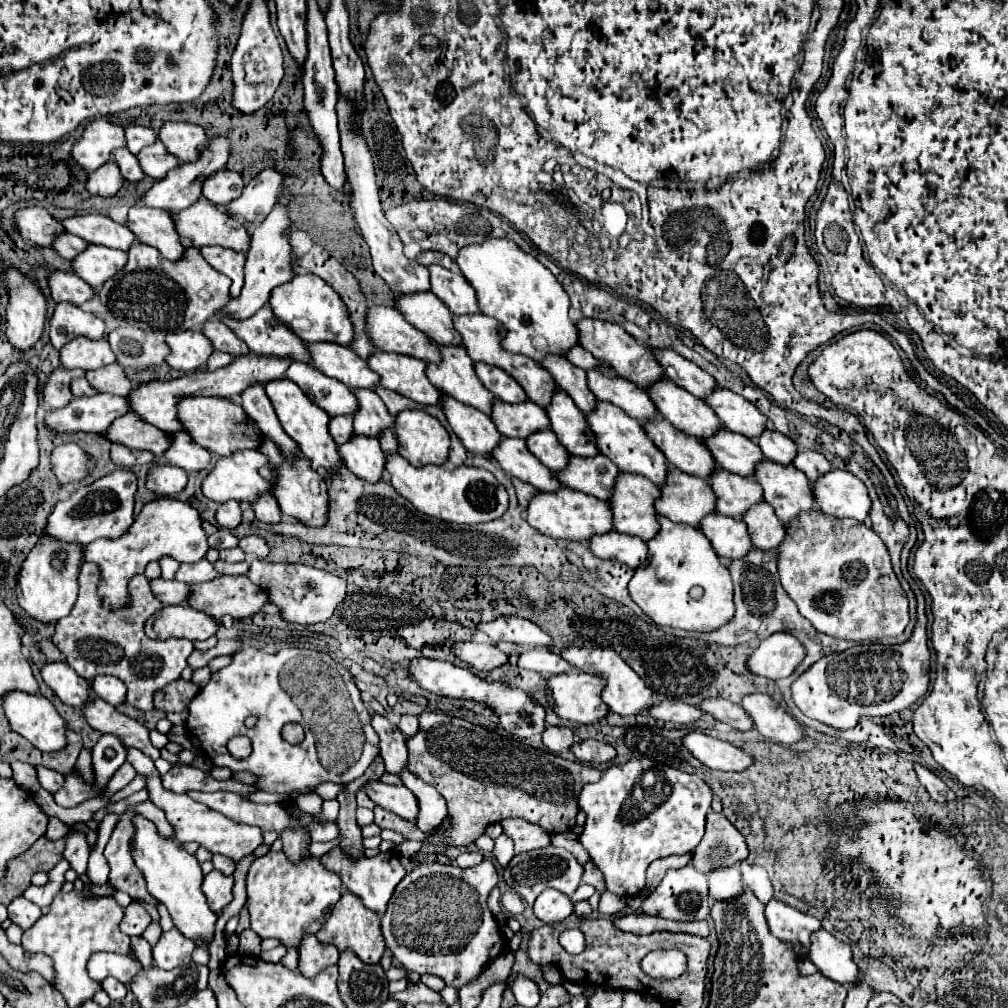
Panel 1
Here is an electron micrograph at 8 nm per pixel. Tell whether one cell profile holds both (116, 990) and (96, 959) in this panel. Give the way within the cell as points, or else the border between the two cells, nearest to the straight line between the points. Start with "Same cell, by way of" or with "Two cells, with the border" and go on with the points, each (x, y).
Two cells, with the border (100, 983), (103, 982), (105, 978), (113, 977), (119, 980), (119, 982), (128, 985)

